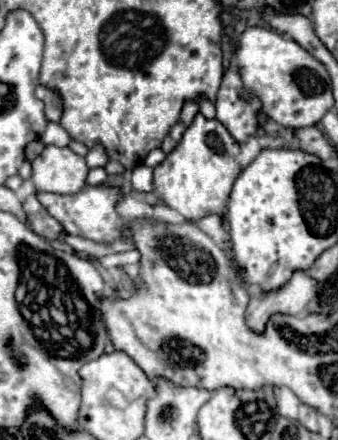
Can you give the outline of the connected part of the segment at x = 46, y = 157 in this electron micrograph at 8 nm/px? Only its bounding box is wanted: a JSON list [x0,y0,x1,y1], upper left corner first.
[32,146,86,194]

